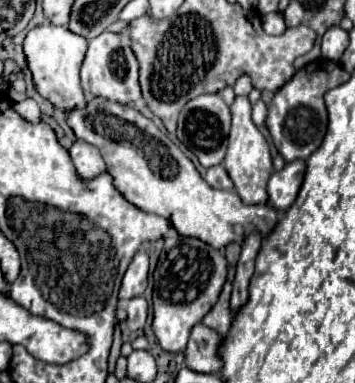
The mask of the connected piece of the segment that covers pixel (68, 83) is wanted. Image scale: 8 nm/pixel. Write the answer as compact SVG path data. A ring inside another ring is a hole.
M52 23L34 27L32 31L28 31L24 39L24 53L28 59L28 67L34 75L38 93L64 113L70 113L76 107L88 105L88 99L80 87L80 75L78 75L86 47L88 47L88 41L84 37L72 33L68 27L58 27Z

